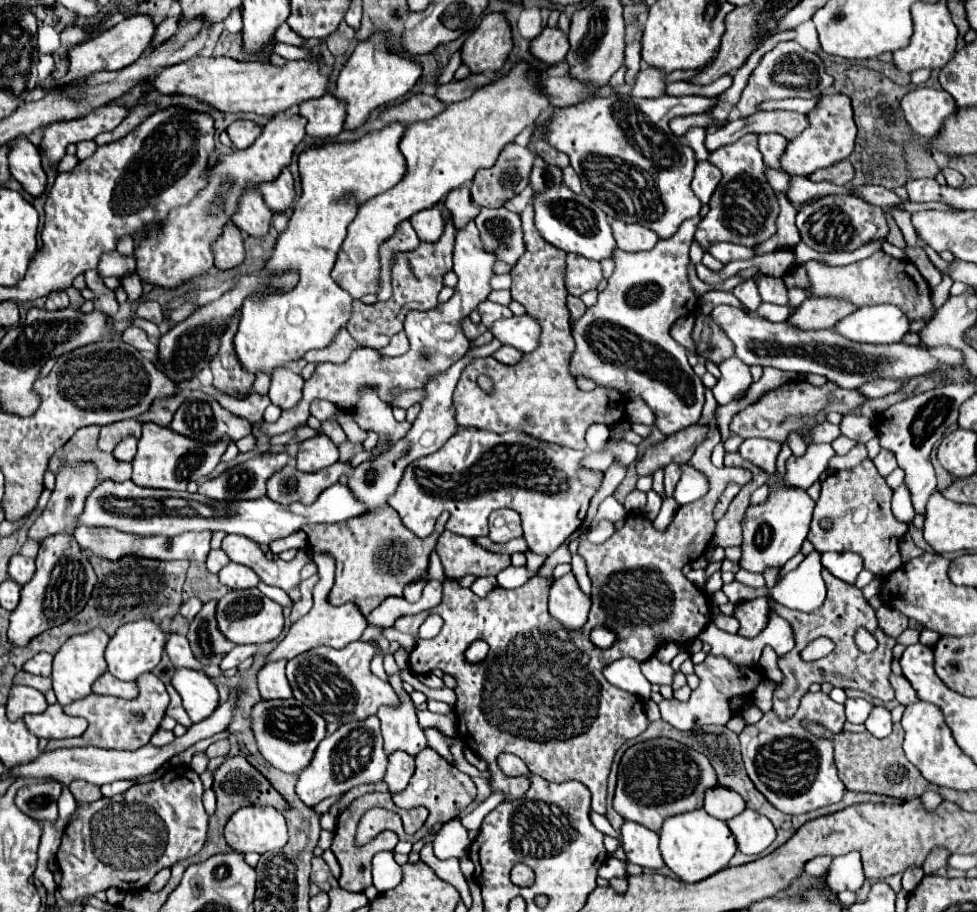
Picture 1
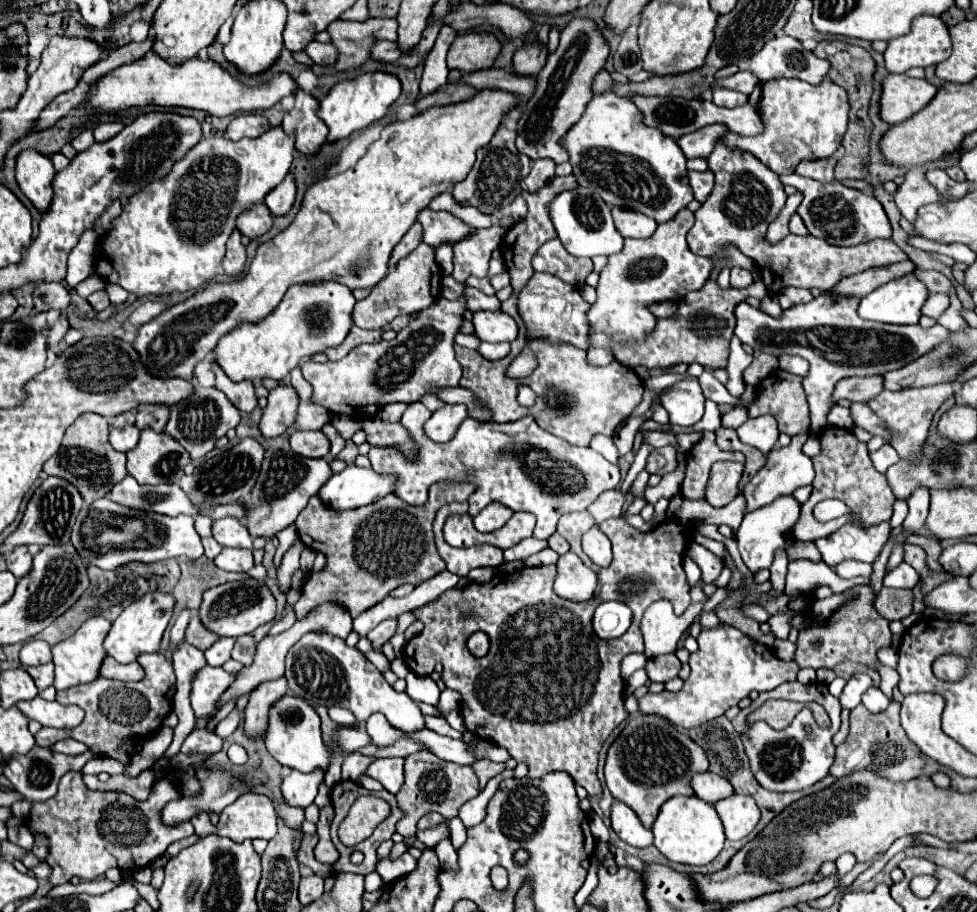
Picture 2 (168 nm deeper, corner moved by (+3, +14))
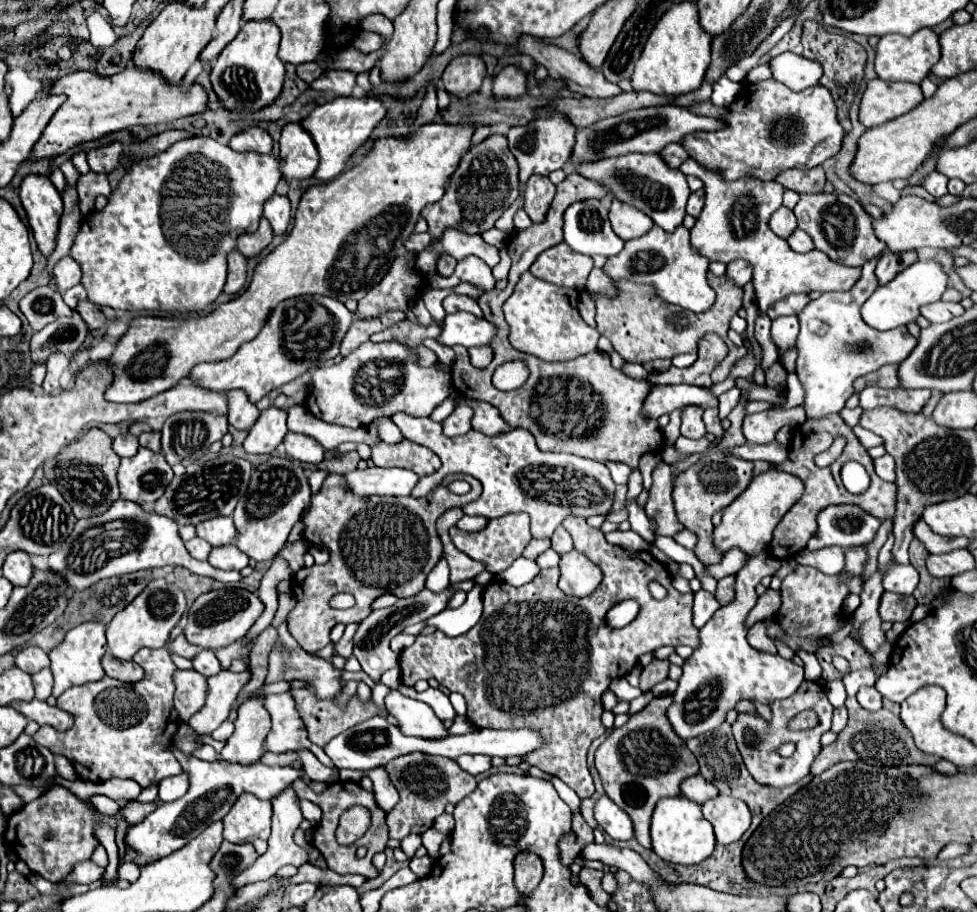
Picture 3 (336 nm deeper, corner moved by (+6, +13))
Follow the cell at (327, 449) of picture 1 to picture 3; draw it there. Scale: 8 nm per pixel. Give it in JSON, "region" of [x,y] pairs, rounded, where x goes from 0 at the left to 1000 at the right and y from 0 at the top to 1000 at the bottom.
{"region":[[[295,475],[291,479],[291,490],[297,503],[315,508],[315,510],[325,510],[332,503],[332,490],[325,484],[319,484],[315,477],[303,477]]]}

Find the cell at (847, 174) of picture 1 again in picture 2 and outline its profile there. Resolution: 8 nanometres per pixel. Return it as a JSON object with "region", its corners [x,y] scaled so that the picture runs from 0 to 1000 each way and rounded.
{"region":[[[842,173],[842,175],[822,175],[818,178],[814,191],[826,193],[838,200],[853,200],[853,186],[857,182],[857,173]]]}

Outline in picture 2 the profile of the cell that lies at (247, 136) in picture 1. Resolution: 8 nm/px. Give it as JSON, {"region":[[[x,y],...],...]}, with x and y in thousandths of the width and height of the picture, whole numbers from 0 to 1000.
{"region":[[[247,125],[247,127],[241,127],[238,134],[232,138],[230,149],[236,154],[259,151],[271,145],[273,140],[275,140],[275,132],[269,125]]]}

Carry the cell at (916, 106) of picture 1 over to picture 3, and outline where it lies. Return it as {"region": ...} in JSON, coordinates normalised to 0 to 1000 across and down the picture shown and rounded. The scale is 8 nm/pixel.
{"region":[[[893,87],[882,104],[878,130],[886,141],[897,139],[933,122],[944,113],[944,109],[946,106],[940,93]]]}

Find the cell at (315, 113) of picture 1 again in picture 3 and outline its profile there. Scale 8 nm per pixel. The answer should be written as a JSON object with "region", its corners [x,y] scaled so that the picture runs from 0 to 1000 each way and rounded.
{"region":[[[307,135],[293,137],[287,152],[287,190],[289,196],[313,196],[319,194],[325,183],[325,166],[319,150],[309,141]]]}

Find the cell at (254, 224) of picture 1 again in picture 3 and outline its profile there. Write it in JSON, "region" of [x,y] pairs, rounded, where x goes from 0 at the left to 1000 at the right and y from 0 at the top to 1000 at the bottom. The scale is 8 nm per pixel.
{"region":[[[268,238],[266,240],[266,249],[262,255],[252,255],[250,260],[246,260],[244,264],[244,275],[250,280],[250,282],[262,282],[266,280],[278,264],[280,255],[278,255],[278,249],[274,247],[274,242]]]}

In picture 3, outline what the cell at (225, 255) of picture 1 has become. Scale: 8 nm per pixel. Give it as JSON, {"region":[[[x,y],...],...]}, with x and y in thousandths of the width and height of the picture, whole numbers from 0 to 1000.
{"region":[[[237,275],[233,280],[233,306],[229,321],[244,323],[252,310],[252,282],[246,275]]]}

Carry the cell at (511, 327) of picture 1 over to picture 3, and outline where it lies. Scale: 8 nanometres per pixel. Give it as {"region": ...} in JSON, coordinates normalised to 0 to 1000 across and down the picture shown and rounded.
{"region":[[[463,343],[456,345],[456,350],[452,352],[450,359],[450,367],[448,367],[448,376],[450,378],[475,378],[475,380],[491,380],[491,378],[499,378],[504,365],[508,365],[508,361],[504,361],[504,356],[495,350],[487,350],[481,343]]]}

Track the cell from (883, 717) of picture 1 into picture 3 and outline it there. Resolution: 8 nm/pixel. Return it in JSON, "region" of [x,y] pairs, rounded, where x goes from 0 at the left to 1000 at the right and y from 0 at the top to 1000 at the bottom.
{"region":[[[882,753],[876,764],[878,771],[888,780],[899,780],[903,775],[903,762],[897,758],[897,753]]]}

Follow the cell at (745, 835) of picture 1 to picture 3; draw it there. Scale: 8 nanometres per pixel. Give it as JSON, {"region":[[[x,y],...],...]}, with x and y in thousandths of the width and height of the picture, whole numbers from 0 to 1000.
{"region":[[[735,872],[719,883],[719,891],[731,907],[733,924],[739,927],[755,922],[768,907],[768,887],[757,876]]]}

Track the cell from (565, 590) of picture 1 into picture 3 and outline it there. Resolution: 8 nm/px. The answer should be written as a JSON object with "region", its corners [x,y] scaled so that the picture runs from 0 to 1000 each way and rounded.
{"region":[[[581,604],[575,609],[573,626],[573,646],[588,655],[604,652],[616,637],[614,622],[592,604]]]}

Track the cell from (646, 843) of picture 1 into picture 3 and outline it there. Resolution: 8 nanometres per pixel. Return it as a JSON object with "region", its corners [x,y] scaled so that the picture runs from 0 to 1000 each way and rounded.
{"region":[[[616,872],[610,878],[608,898],[614,905],[614,909],[618,909],[618,913],[622,913],[626,920],[643,922],[649,918],[649,907],[645,896],[635,885],[631,885],[626,876],[622,876],[620,872]]]}

